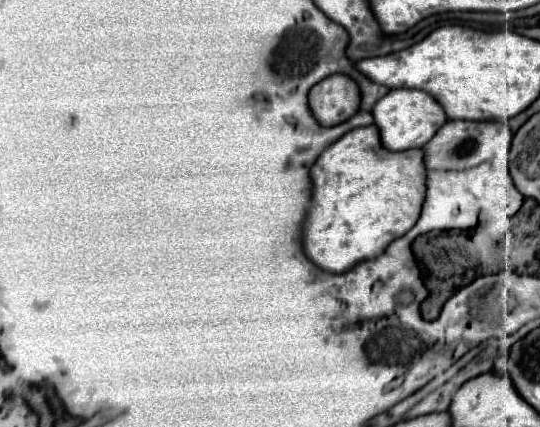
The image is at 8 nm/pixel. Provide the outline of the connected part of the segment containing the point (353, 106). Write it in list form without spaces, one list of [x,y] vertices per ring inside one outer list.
[[[342,73],[322,79],[310,89],[310,109],[324,127],[346,121],[360,109],[358,83]]]

